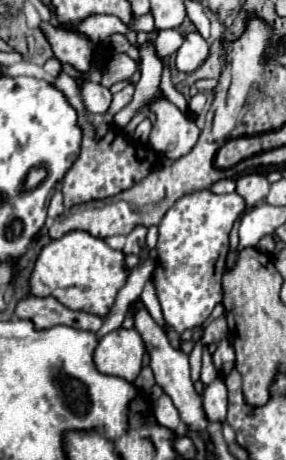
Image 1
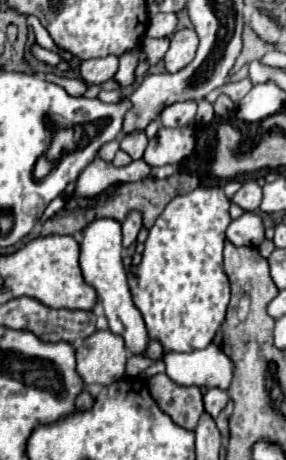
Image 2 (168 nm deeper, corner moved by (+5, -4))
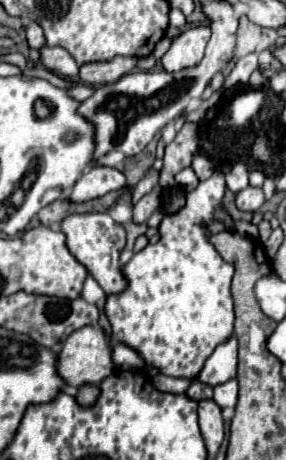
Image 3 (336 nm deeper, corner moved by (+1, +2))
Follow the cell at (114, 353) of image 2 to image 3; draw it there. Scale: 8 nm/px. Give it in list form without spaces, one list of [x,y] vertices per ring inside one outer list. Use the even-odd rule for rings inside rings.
[[[87,325],[73,331],[59,351],[61,377],[67,385],[101,383],[113,373],[113,347],[99,325]]]

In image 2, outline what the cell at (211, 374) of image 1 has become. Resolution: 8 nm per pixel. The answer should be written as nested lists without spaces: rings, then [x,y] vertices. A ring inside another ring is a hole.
[[[219,185],[177,195],[149,229],[141,263],[127,269],[133,303],[143,315],[149,339],[157,339],[165,353],[207,347],[225,321],[229,277],[223,271],[223,243],[231,223],[229,205]]]

